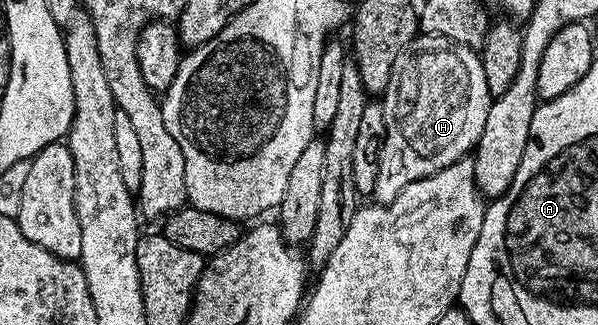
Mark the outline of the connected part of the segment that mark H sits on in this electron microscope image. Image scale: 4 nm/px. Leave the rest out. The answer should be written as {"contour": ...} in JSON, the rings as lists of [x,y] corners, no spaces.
{"contour":[[[437,34],[415,36],[396,58],[392,78],[384,93],[382,109],[386,115],[386,141],[380,158],[380,174],[376,174],[373,199],[379,204],[391,204],[404,186],[469,157],[478,146],[480,134],[484,134],[484,121],[488,118],[491,99],[488,82],[484,82],[482,58],[475,49]]]}

